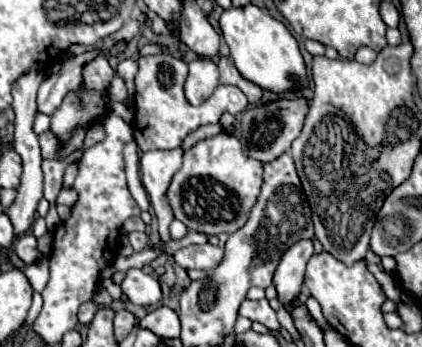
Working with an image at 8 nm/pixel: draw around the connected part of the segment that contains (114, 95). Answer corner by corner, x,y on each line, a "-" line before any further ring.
115,76
109,88
109,98
111,101
123,101
127,98
128,92
124,80

